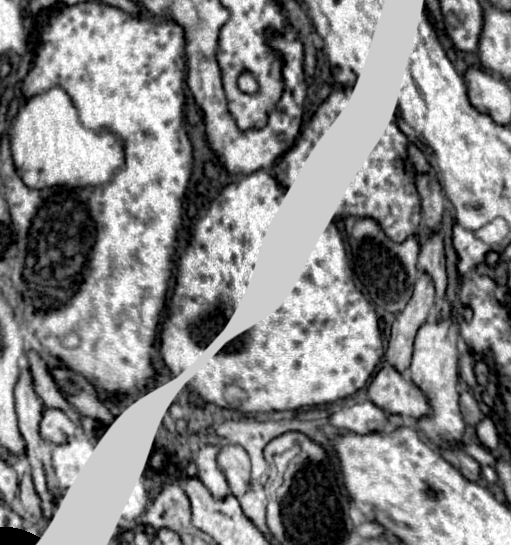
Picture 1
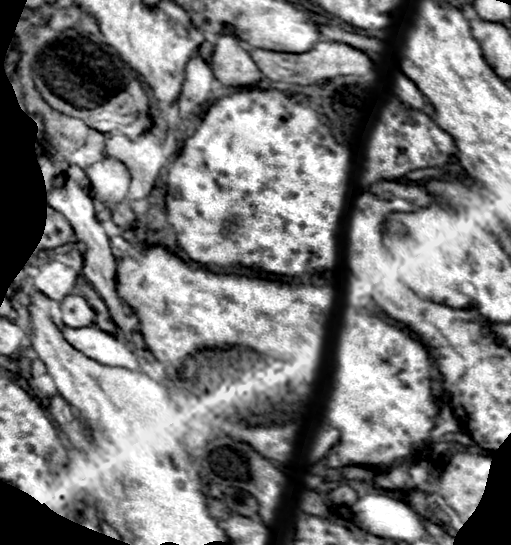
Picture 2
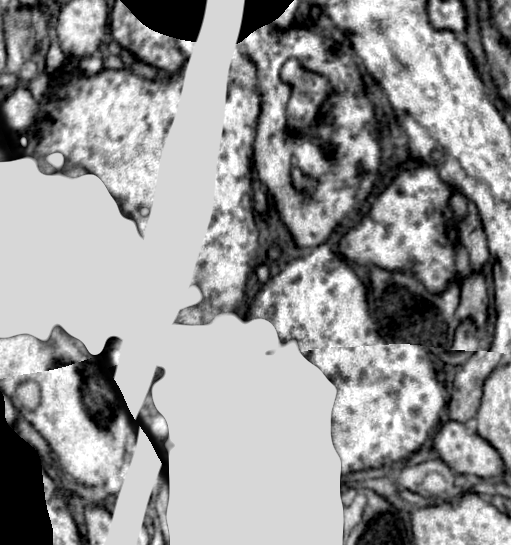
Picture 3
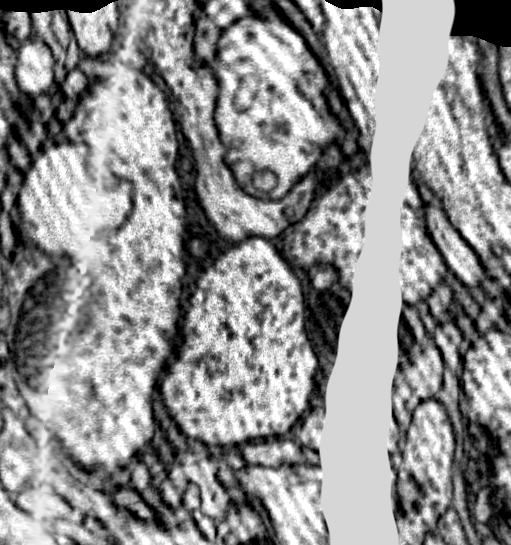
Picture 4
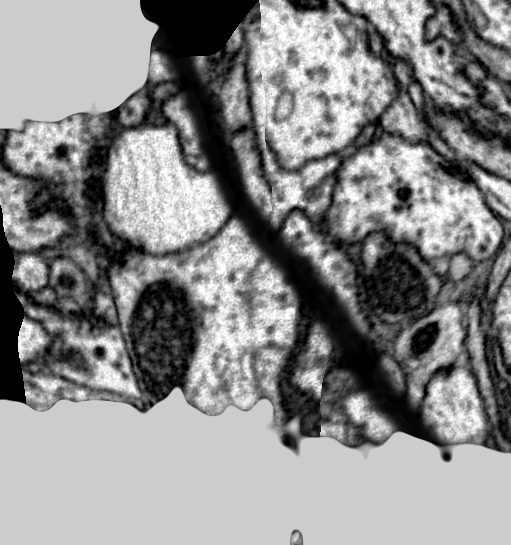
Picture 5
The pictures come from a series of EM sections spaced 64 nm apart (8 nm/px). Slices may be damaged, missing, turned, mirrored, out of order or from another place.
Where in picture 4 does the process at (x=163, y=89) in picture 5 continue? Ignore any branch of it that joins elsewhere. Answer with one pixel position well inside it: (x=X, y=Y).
(x=67, y=108)

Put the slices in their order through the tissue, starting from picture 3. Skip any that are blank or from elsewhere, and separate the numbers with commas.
3, 1, 2, 4, 5

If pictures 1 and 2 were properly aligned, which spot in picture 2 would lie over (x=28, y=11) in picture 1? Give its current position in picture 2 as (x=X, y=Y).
(x=405, y=496)

